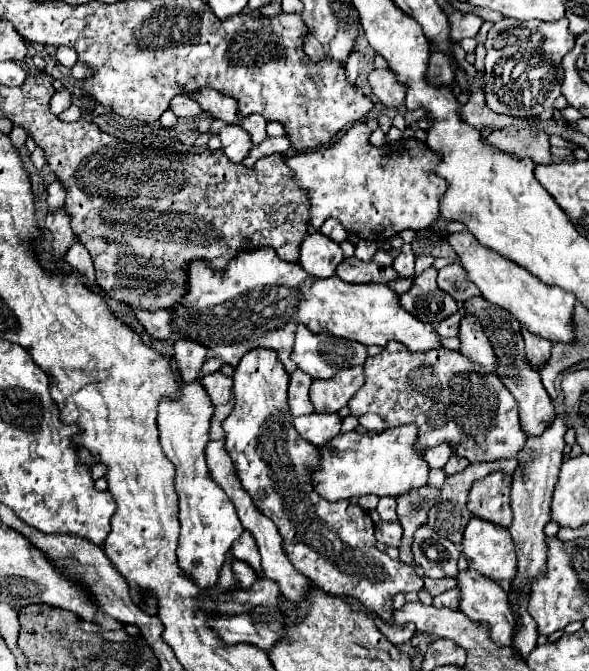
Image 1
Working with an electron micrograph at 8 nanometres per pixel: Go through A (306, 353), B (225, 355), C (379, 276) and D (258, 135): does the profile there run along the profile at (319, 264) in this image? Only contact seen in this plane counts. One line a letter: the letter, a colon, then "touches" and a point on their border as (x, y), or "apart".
A: apart
B: touches (312, 274)
C: touches (339, 265)
D: apart

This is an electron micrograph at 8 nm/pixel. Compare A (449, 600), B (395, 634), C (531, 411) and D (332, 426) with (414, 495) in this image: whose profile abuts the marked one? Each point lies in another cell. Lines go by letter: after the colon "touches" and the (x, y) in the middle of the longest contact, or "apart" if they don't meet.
A: apart
B: apart
C: apart
D: apart

